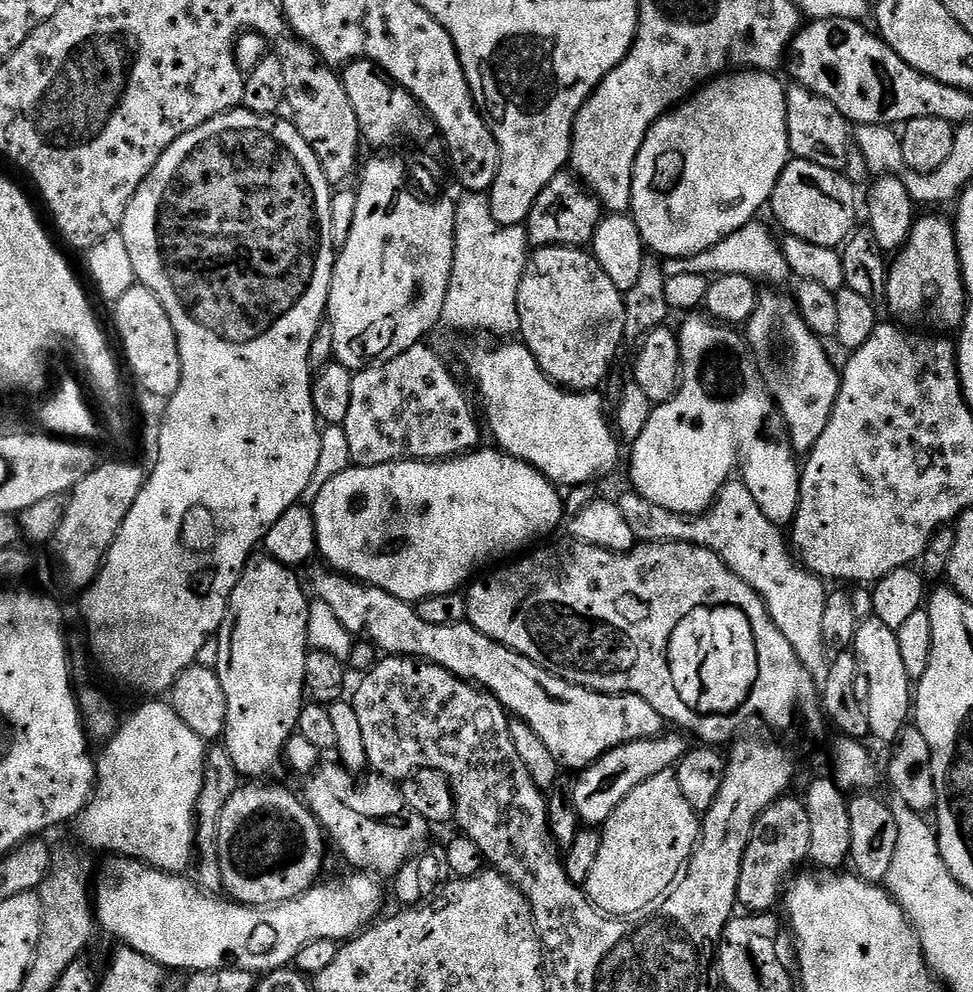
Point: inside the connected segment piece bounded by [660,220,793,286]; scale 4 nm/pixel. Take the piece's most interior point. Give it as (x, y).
(752, 251)

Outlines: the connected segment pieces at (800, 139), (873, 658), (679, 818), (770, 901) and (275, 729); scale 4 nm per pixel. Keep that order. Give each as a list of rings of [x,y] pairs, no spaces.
[[[792,86],[787,89],[786,126],[788,127],[788,151],[797,160],[809,160],[818,166],[826,166],[826,170],[844,172],[848,164],[848,128],[850,122],[826,98],[814,94],[809,88]]]
[[[875,618],[859,621],[851,651],[856,657],[856,667],[863,683],[864,680],[868,683],[866,707],[871,739],[881,740],[887,746],[895,745],[902,730],[909,727],[914,712],[914,684],[906,674],[902,653],[898,651],[896,629]]]
[[[673,770],[646,778],[610,814],[600,832],[598,859],[586,885],[588,899],[610,916],[637,916],[655,905],[676,883],[700,839],[701,817],[682,798]]]
[[[785,794],[769,808],[764,808],[754,822],[752,840],[742,858],[736,895],[739,907],[752,914],[771,913],[772,907],[781,903],[790,881],[803,869],[800,867],[809,859],[809,850],[810,814],[806,814],[803,799],[796,797],[795,800],[792,794]]]
[[[267,554],[253,555],[248,561],[248,567],[242,570],[242,574],[238,578],[238,586],[234,586],[234,594],[230,601],[230,628],[232,624],[232,636],[228,630],[221,631],[218,639],[218,666],[216,673],[218,674],[218,682],[222,682],[222,690],[226,693],[226,730],[222,737],[223,747],[228,749],[230,758],[234,758],[234,766],[240,771],[241,777],[244,778],[268,778],[276,767],[281,767],[284,759],[284,747],[290,737],[296,732],[296,723],[300,717],[306,703],[306,693],[304,691],[304,679],[306,678],[306,658],[310,651],[308,643],[308,606],[310,596],[304,593],[304,588],[300,585],[300,580],[295,576],[297,574],[291,567],[284,565],[280,561],[276,561],[272,556]]]

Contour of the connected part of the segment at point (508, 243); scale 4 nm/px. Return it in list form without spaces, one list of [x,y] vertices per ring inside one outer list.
[[[470,192],[461,197],[455,201],[454,266],[446,290],[443,327],[456,332],[489,332],[500,336],[496,338],[515,337],[520,331],[518,286],[530,255],[527,227],[498,223],[485,193]]]

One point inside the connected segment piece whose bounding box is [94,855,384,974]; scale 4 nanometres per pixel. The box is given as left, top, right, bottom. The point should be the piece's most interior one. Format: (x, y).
(166, 918)

